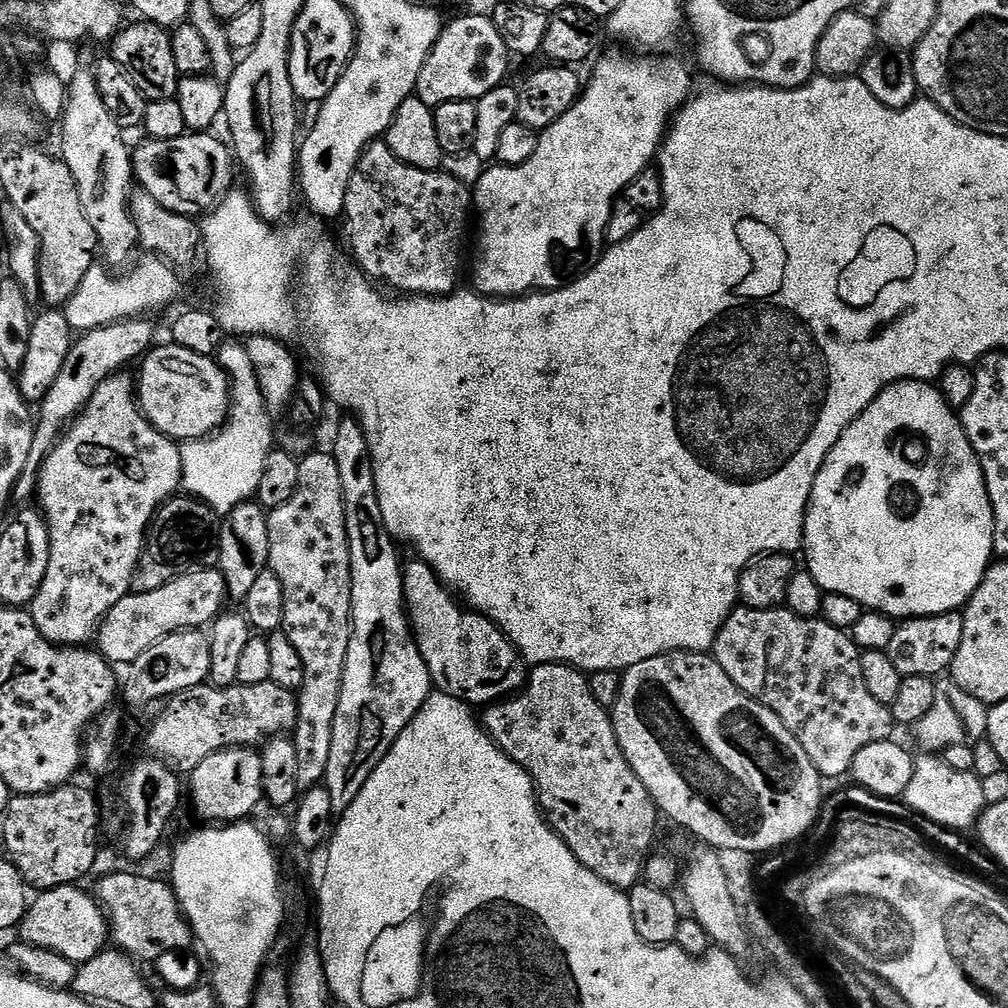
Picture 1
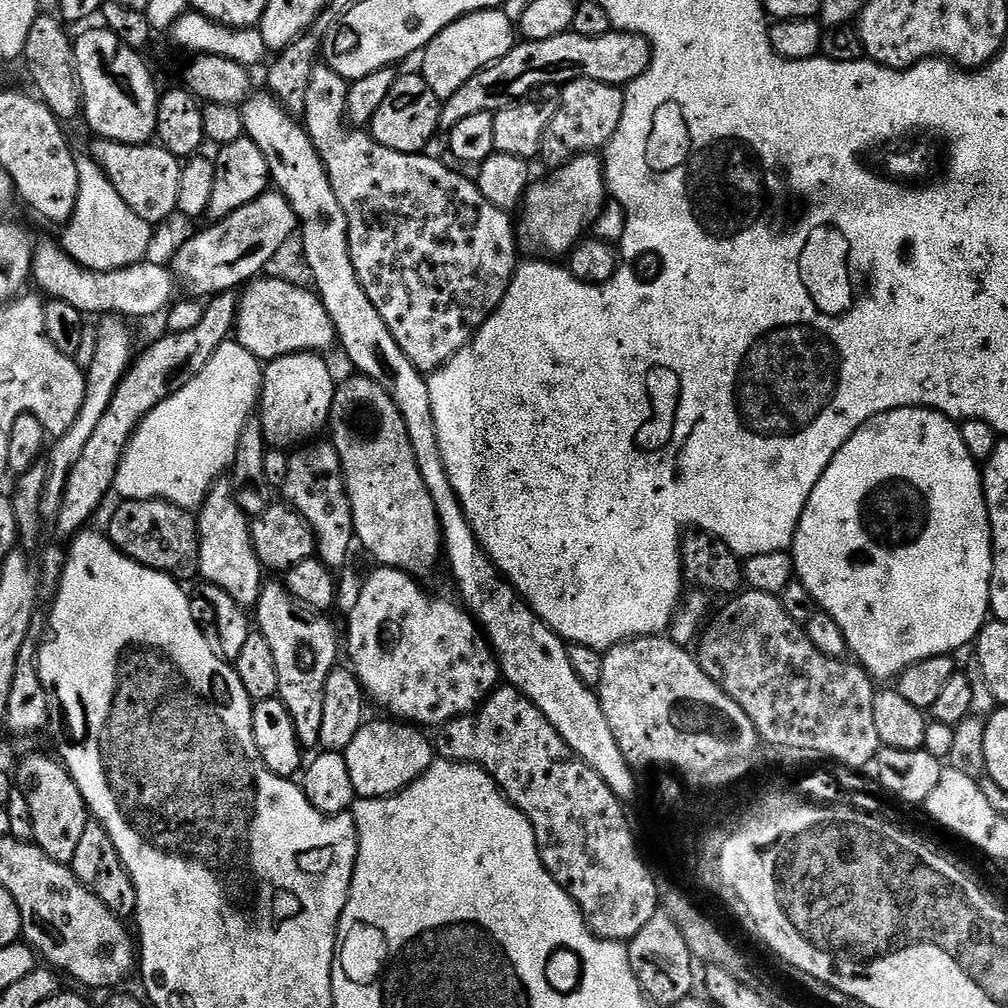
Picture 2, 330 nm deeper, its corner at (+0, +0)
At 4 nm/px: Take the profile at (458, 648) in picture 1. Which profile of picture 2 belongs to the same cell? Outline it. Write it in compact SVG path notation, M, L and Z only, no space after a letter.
M352 374L349 380L336 385L334 402L330 413L330 443L336 448L344 471L344 485L352 511L352 530L355 539L376 559L377 565L397 568L417 578L425 578L436 568L436 559L442 556L440 523L434 510L434 498L418 474L418 462L414 462L414 446L410 446L410 434L406 434L406 422L398 414L398 406L373 380Z

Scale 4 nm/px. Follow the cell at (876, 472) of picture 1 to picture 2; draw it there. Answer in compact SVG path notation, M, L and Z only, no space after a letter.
M899 408L870 418L834 454L830 466L818 478L818 486L810 494L802 510L802 518L796 527L790 555L795 579L810 590L815 607L830 614L838 630L846 638L848 651L873 681L888 682L899 676L906 666L922 662L926 658L956 654L959 648L973 643L980 635L990 616L990 578L992 577L992 531L988 521L988 503L984 501L984 478L981 465L966 450L957 421L936 412L932 408Z

